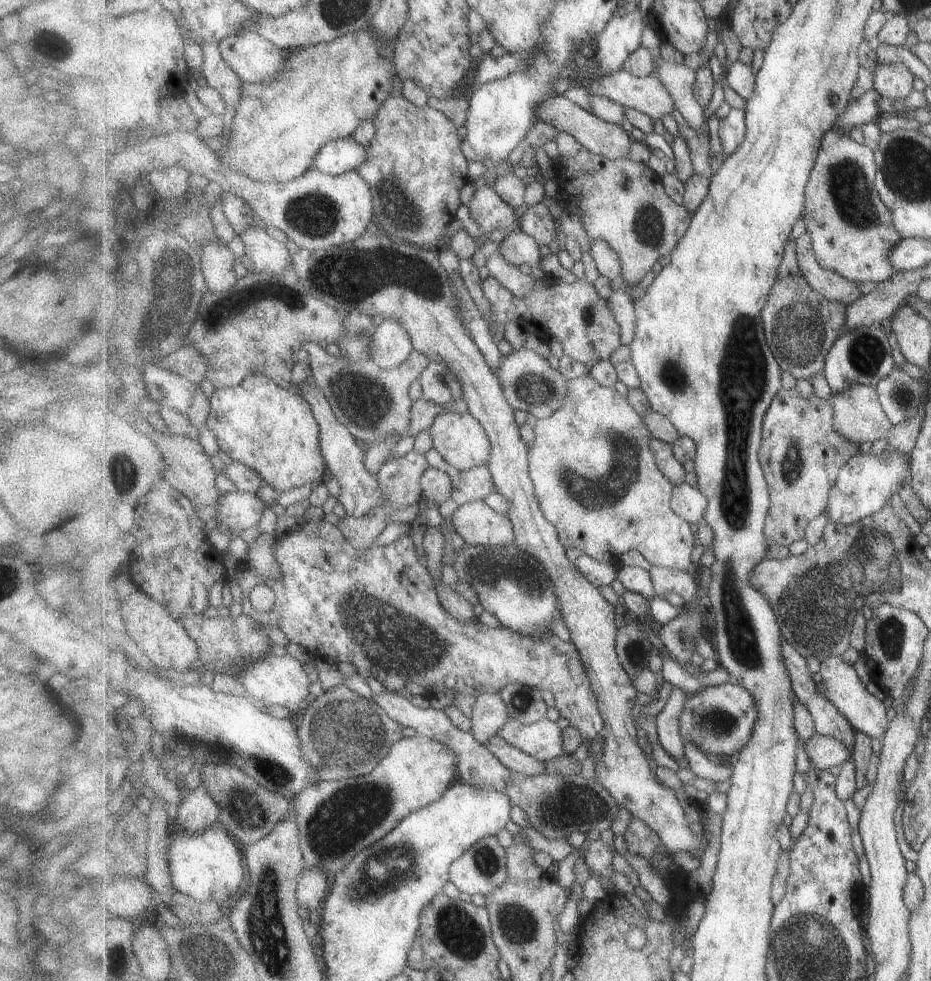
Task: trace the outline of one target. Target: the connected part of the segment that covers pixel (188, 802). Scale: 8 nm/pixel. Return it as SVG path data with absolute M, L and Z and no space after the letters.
M203 785L193 790L184 789L174 827L195 835L202 834L219 824L220 814L220 804L217 804Z

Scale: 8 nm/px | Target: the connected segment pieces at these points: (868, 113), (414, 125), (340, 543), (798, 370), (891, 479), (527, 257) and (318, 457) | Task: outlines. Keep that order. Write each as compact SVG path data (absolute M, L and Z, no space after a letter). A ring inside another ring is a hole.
M873 88L857 100L852 99L844 114L837 119L836 127L843 129L848 134L849 130L855 127L861 128L870 122L877 123L879 118L885 115L880 105L882 98L882 94Z
M401 94L391 95L384 106L380 108L380 111L375 116L376 121L376 135L373 142L368 146L368 153L366 159L359 165L357 172L370 184L372 188L372 195L375 208L375 219L379 226L379 229L392 238L397 240L403 240L409 243L419 245L428 249L433 249L444 246L443 234L447 230L447 226L451 224L451 221L455 219L455 212L457 208L461 206L461 190L465 188L465 184L470 182L469 166L471 163L463 152L463 138L460 134L457 134L460 130L457 125L444 113L438 111L437 108L430 107L426 104L423 107L413 104L413 100L406 100Z
M322 520L308 521L298 531L279 538L274 553L282 568L282 580L266 578L257 569L248 566L248 558L244 566L239 566L236 575L237 584L244 594L241 602L243 613L262 625L281 628L290 642L306 647L311 657L351 662L360 677L375 677L385 689L394 693L402 693L407 682L425 687L429 695L452 689L457 694L469 693L478 697L480 693L498 693L511 683L549 690L555 696L559 714L567 718L571 725L577 725L586 743L603 734L605 726L597 708L596 693L574 643L563 641L556 635L543 638L523 636L503 625L491 628L478 620L457 620L441 604L429 570L417 558L415 544L407 533L400 535L390 545L375 543L363 550L355 548L338 526ZM261 582L266 582L275 590L276 603L270 611L259 613L251 606L249 593Z
M795 240L789 241L786 245L784 260L780 264L778 281L773 286L773 292L769 294L769 304L765 306L765 312L763 312L763 320L765 320L765 334L767 334L768 343L776 358L791 360L791 362L779 362L781 368L785 372L788 371L795 379L802 378L810 381L811 376L824 372L829 351L844 332L848 305L829 300L821 293L815 292L801 272L798 259L797 243Z
M863 449L840 470L837 482L833 485L826 512L831 521L854 525L880 511L890 503L891 495L910 480L910 454L899 455L887 450L881 454Z
M521 229L509 233L500 243L498 252L501 253L505 260L513 266L527 264L532 267L533 276L539 280L547 274L539 269L539 258L542 254L538 242Z
M251 375L240 385L216 389L210 399L211 416L206 428L217 438L219 449L233 461L249 465L267 483L279 492L289 491L306 484L324 482L329 476L320 445L320 424L312 406L297 389L283 388L269 377Z

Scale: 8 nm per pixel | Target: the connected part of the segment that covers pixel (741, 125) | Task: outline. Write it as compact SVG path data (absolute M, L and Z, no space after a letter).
M731 109L719 123L718 134L723 156L731 156L745 140L747 132L746 110Z

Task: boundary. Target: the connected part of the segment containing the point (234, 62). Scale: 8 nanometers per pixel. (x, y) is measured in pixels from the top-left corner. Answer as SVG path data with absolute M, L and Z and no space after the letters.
M255 31L231 35L219 46L222 57L242 78L244 83L262 83L271 80L290 56L287 49L279 49Z

